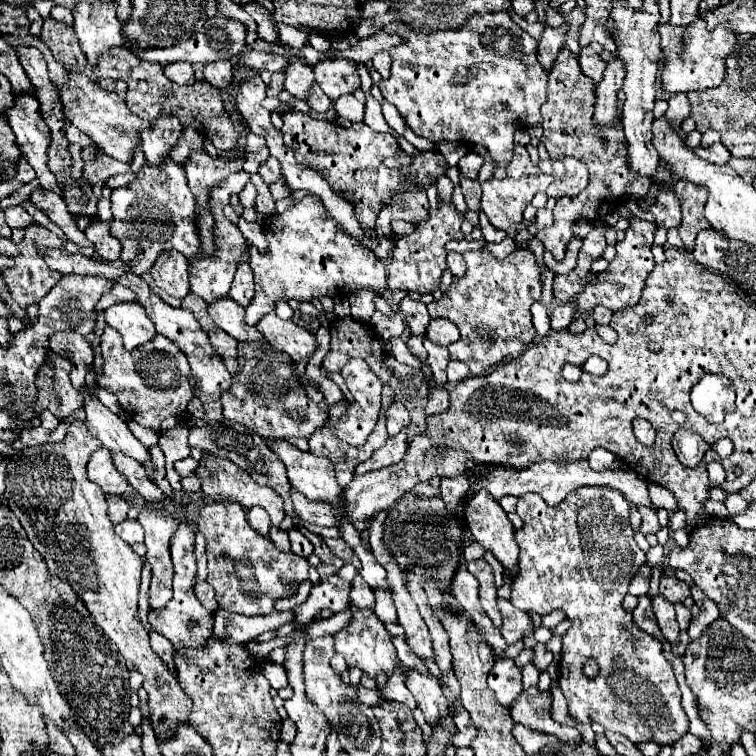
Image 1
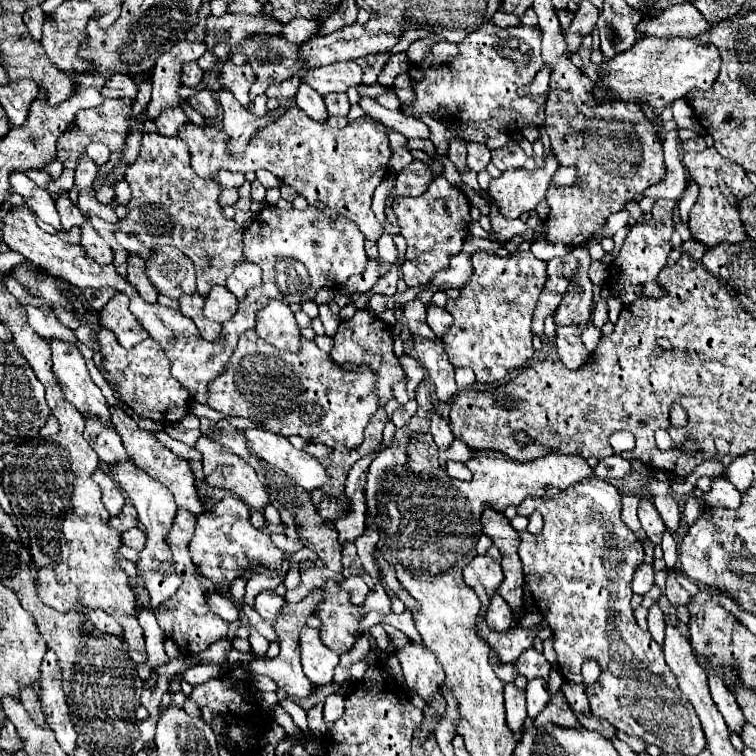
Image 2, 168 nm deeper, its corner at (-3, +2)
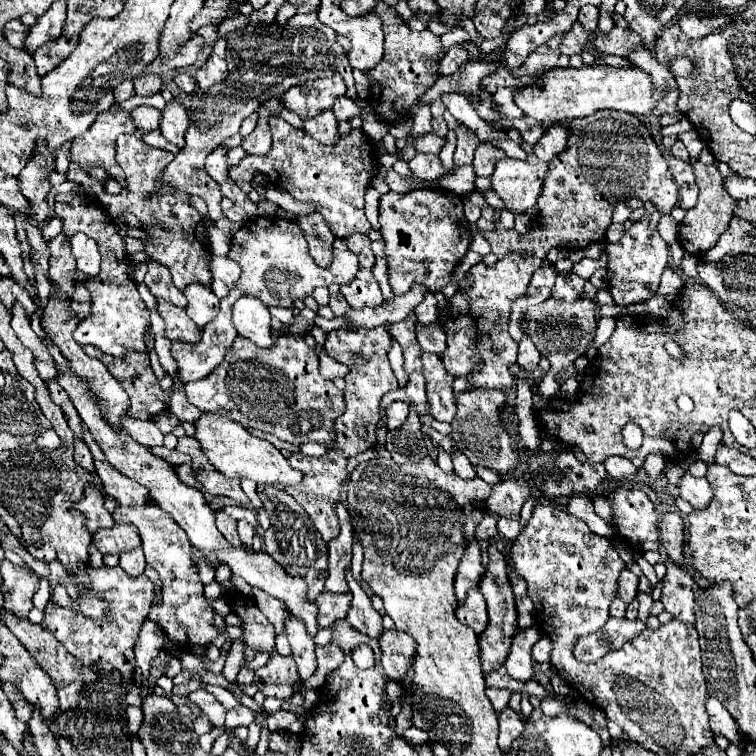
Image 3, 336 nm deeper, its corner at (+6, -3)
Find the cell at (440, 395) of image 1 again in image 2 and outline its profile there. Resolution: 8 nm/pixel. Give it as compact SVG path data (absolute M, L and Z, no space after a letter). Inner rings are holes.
M432 410L432 424L430 424L430 432L434 436L434 442L440 450L448 450L448 446L452 444L454 440L454 434L450 432L450 426L448 422L442 418L440 412Z

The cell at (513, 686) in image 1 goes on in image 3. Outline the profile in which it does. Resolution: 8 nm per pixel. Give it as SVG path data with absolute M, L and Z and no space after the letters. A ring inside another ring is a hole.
M507 705L499 715L499 747L501 751L509 751L513 739L517 739L523 731L521 717Z

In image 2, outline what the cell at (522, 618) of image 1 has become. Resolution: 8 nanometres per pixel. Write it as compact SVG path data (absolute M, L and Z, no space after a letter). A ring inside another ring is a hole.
M492 594L490 596L490 606L486 610L486 624L494 632L504 632L504 630L508 630L514 624L512 610L504 602L504 598L500 598L500 594Z

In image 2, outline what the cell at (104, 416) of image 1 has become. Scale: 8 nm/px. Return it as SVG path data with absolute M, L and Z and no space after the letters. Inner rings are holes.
M56 338L48 340L48 344L52 348L52 372L64 392L64 398L72 402L80 410L80 414L98 416L104 424L112 426L112 422L108 420L106 398L102 396L100 388L90 380L86 360L80 350Z

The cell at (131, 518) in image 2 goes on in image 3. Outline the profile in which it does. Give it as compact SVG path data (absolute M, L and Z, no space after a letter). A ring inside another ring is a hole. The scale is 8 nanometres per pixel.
M115 523L111 529L97 531L93 535L93 545L105 555L105 553L123 553L129 549L141 547L139 531L137 527L131 527L131 523Z

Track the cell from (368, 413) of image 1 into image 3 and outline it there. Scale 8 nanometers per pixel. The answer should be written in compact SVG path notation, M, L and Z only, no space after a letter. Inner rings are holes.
M281 335L271 349L255 347L249 339L237 337L225 361L207 377L187 383L185 395L203 413L227 415L247 429L271 433L291 445L315 441L329 449L335 443L333 423L343 413L345 397L333 381L315 375L317 369L315 349L301 335Z

